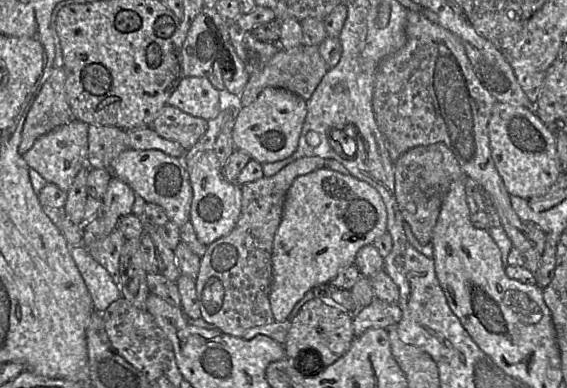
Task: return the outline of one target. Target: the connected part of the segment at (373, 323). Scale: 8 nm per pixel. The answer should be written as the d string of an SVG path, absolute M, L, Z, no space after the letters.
M373 298L371 303L353 316L353 330L355 337L369 329L388 328L398 324L402 311L397 304L389 304Z

